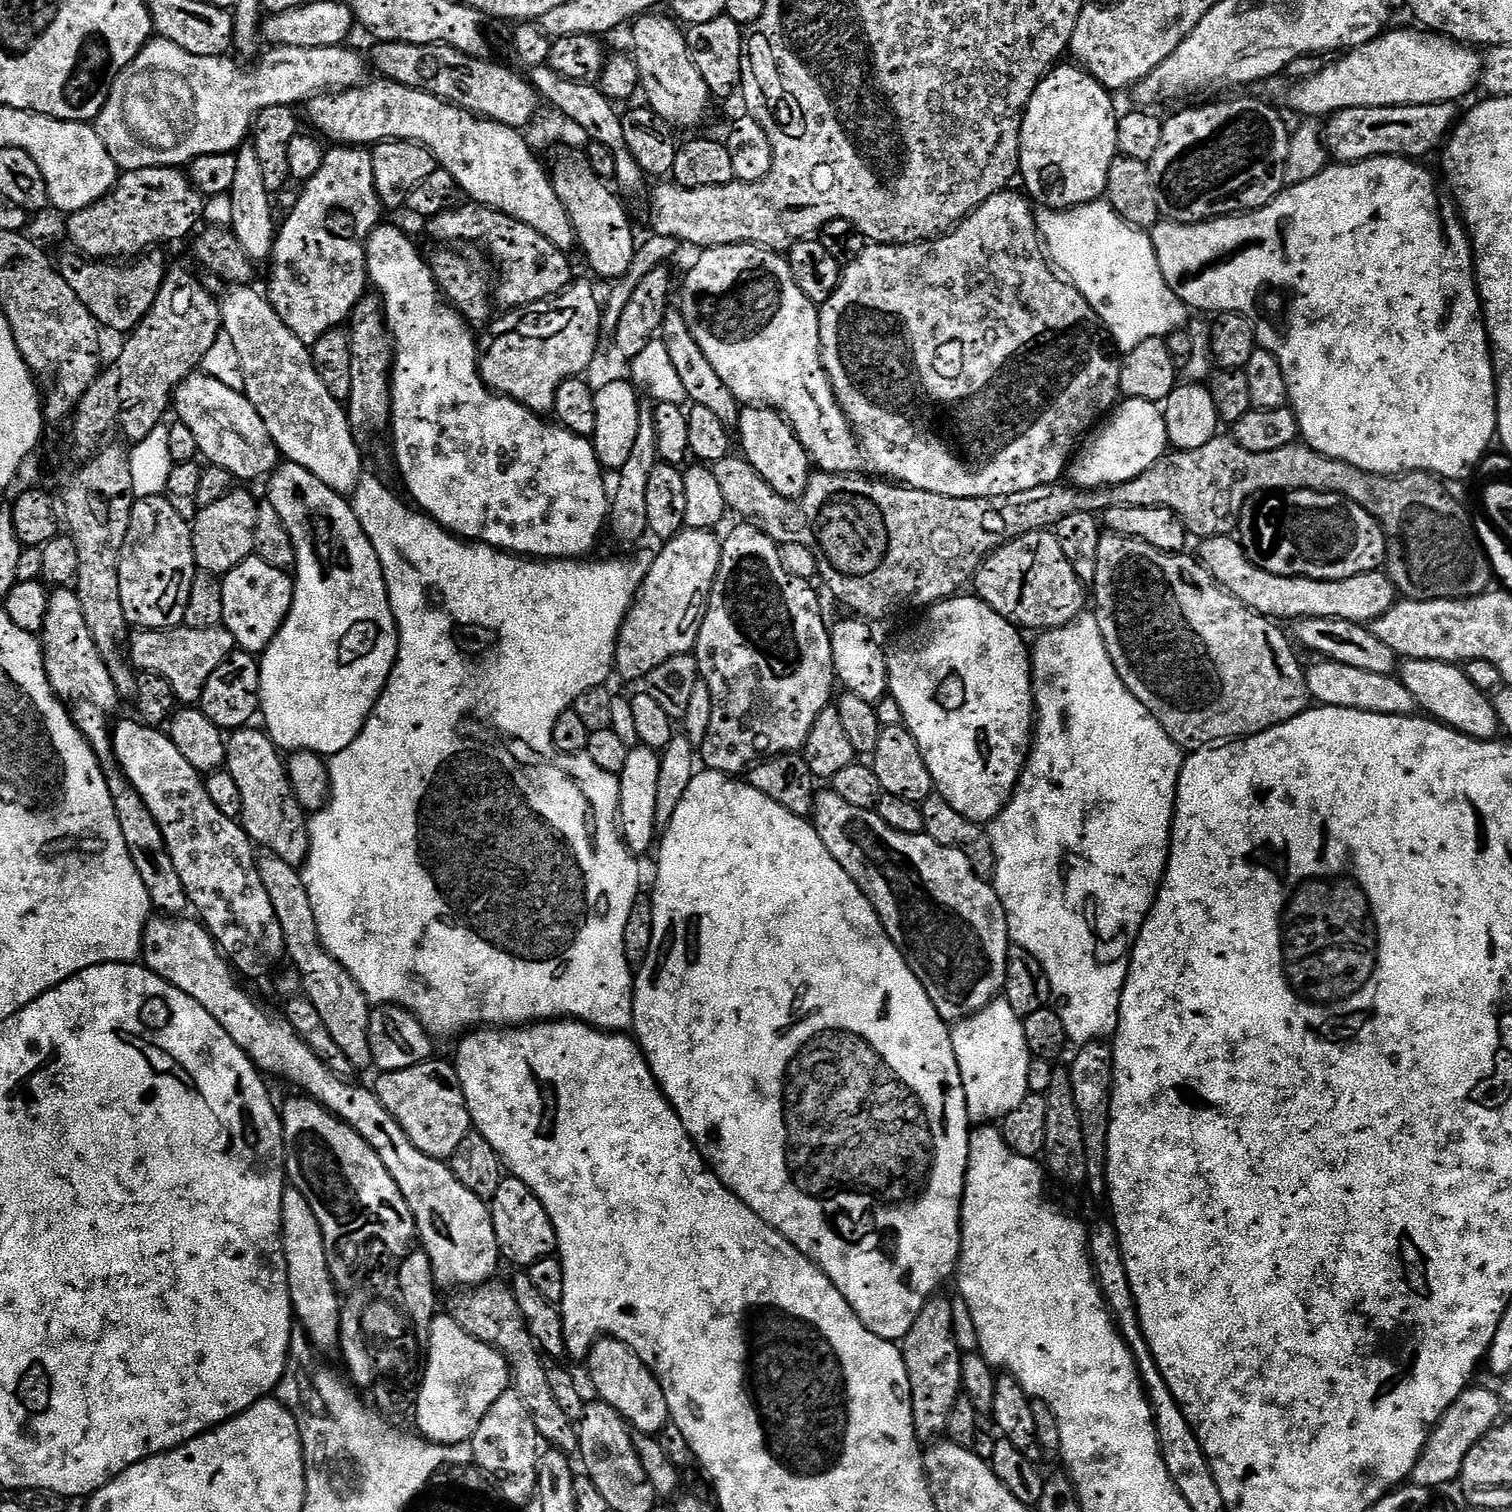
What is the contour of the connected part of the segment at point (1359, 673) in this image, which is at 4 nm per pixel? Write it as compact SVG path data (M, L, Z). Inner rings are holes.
M1327 658L1317 660L1317 664L1306 668L1306 675L1308 689L1315 699L1316 696L1320 699L1317 701L1321 705L1329 704L1339 708L1353 708L1391 716L1410 716L1417 711L1418 702L1414 698L1414 694L1410 694L1410 690L1404 685L1403 679L1397 678L1395 675L1355 669L1354 666L1338 664Z

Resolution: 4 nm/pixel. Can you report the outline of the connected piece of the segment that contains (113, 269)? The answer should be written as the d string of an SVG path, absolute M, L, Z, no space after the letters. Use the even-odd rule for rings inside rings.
M145 255L135 262L84 262L86 264L71 274L71 288L81 296L99 325L123 334L139 327L154 306L166 273L163 258L152 255Z

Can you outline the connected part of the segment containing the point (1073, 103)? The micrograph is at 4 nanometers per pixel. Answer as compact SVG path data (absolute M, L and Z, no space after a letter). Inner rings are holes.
M1065 64L1057 65L1053 67L1050 72L1048 72L1040 81L1039 89L1036 90L1032 97L1032 105L1035 107L1036 112L1038 112L1038 124L1036 124L1036 152L1040 157L1040 166L1042 162L1042 180L1045 186L1048 188L1046 192L1046 200L1049 206L1054 210L1062 210L1062 212L1069 211L1073 208L1078 208L1082 204L1095 203L1099 201L1103 196L1101 196L1109 182L1110 174L1114 172L1115 166L1117 165L1120 153L1119 153L1119 119L1120 112L1117 112L1114 100L1112 98L1113 93L1107 89L1104 84L1100 83L1099 80L1094 78L1087 72L1087 69L1078 64L1073 64L1074 66L1064 66Z

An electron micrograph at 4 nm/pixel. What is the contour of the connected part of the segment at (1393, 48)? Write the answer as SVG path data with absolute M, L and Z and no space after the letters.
M1400 28L1397 32L1388 32L1385 36L1377 38L1369 38L1368 41L1362 46L1351 49L1347 54L1341 55L1340 61L1337 64L1332 64L1329 68L1321 70L1317 76L1312 76L1309 80L1304 80L1301 84L1296 84L1292 88L1292 93L1289 94L1288 100L1292 103L1292 108L1296 112L1301 112L1304 116L1328 116L1337 114L1340 111L1350 110L1351 107L1406 107L1408 104L1438 104L1446 103L1448 101L1459 101L1459 96L1464 96L1476 83L1480 80L1480 71L1485 71L1486 60L1479 56L1475 47L1469 46L1461 41L1453 40L1450 36L1445 36L1439 32L1431 30L1419 30L1415 32L1412 28Z

